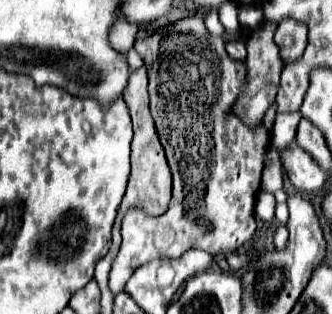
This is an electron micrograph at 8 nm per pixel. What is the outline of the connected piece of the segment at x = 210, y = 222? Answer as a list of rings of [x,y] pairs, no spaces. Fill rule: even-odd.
[[[200,16],[178,20],[176,24],[138,38],[134,50],[144,58],[150,76],[150,110],[156,122],[160,142],[166,150],[168,164],[174,176],[172,200],[166,214],[150,218],[142,210],[128,210],[122,220],[122,244],[110,270],[110,290],[122,292],[134,270],[150,260],[158,258],[180,258],[190,248],[206,250],[214,256],[234,252],[248,242],[256,230],[254,198],[260,190],[260,178],[264,168],[264,152],[270,142],[270,132],[260,120],[256,128],[244,124],[238,116],[228,116],[226,110],[236,102],[238,94],[246,84],[246,60],[232,60],[224,50],[224,40],[212,36]]]

